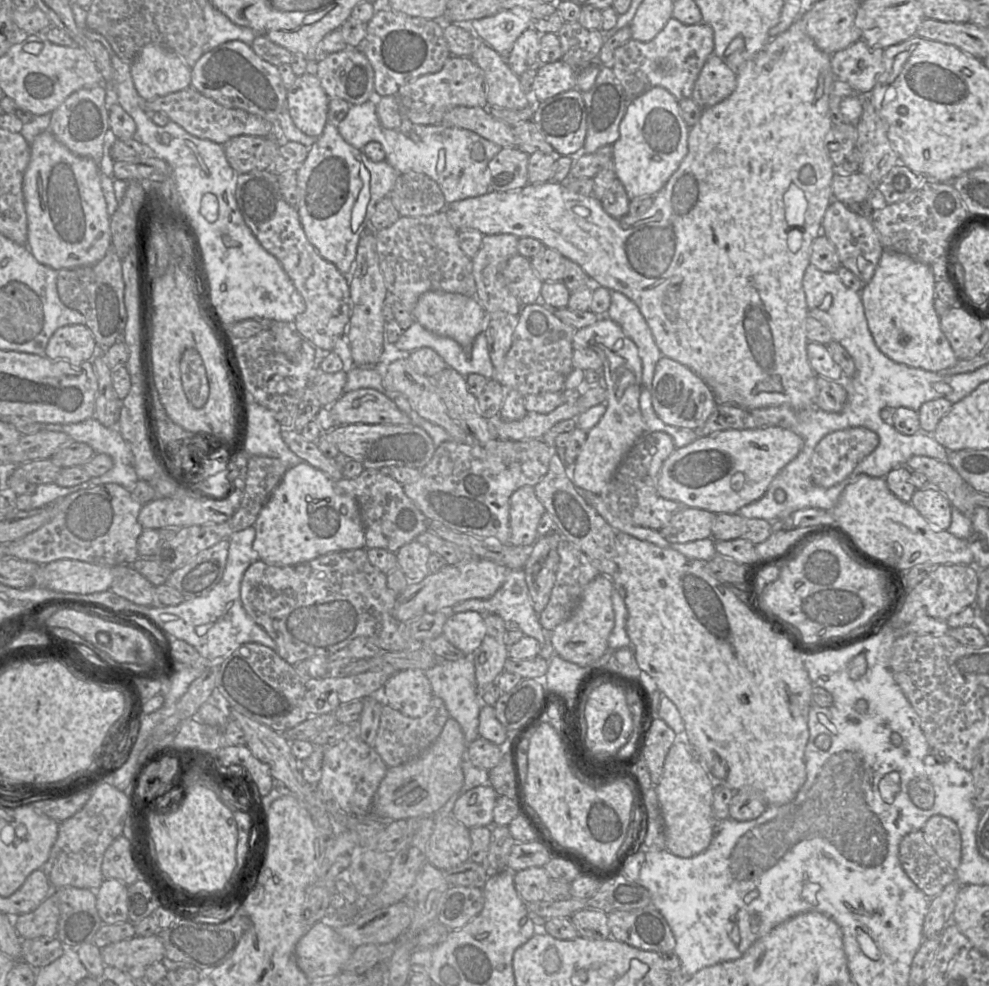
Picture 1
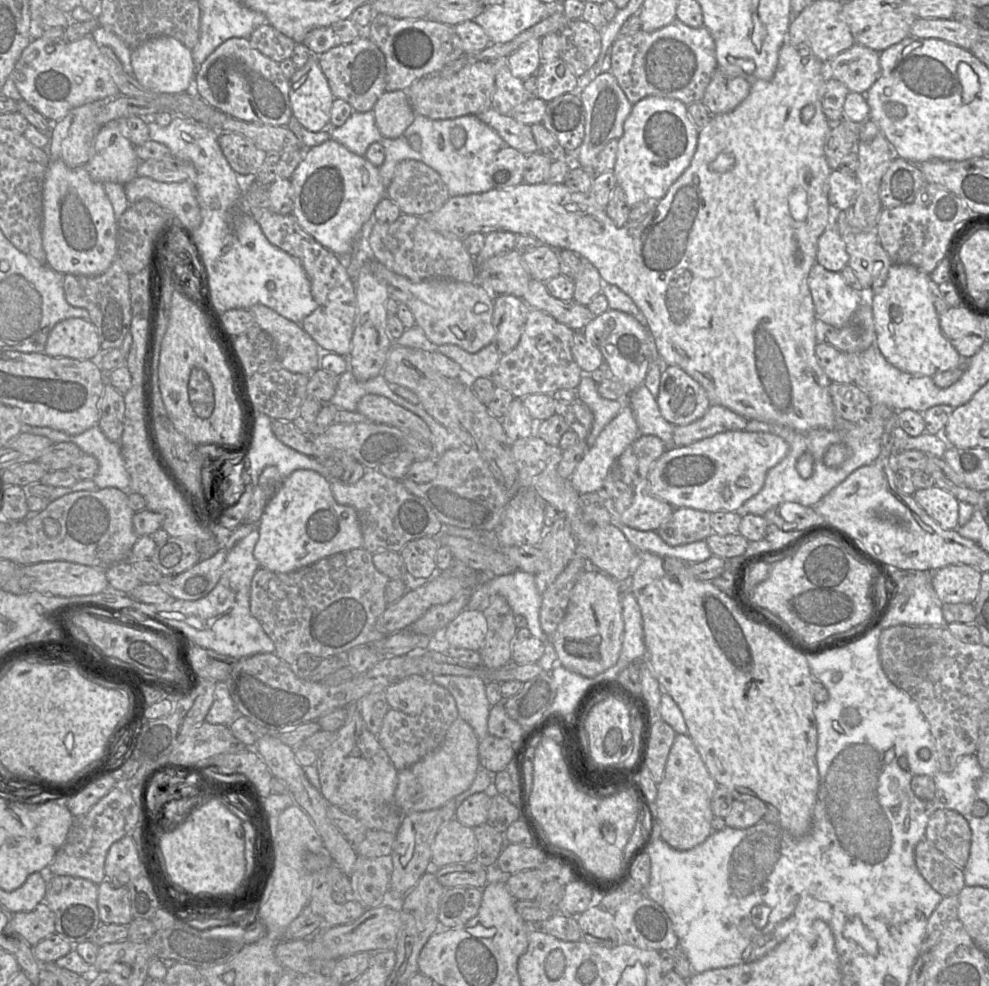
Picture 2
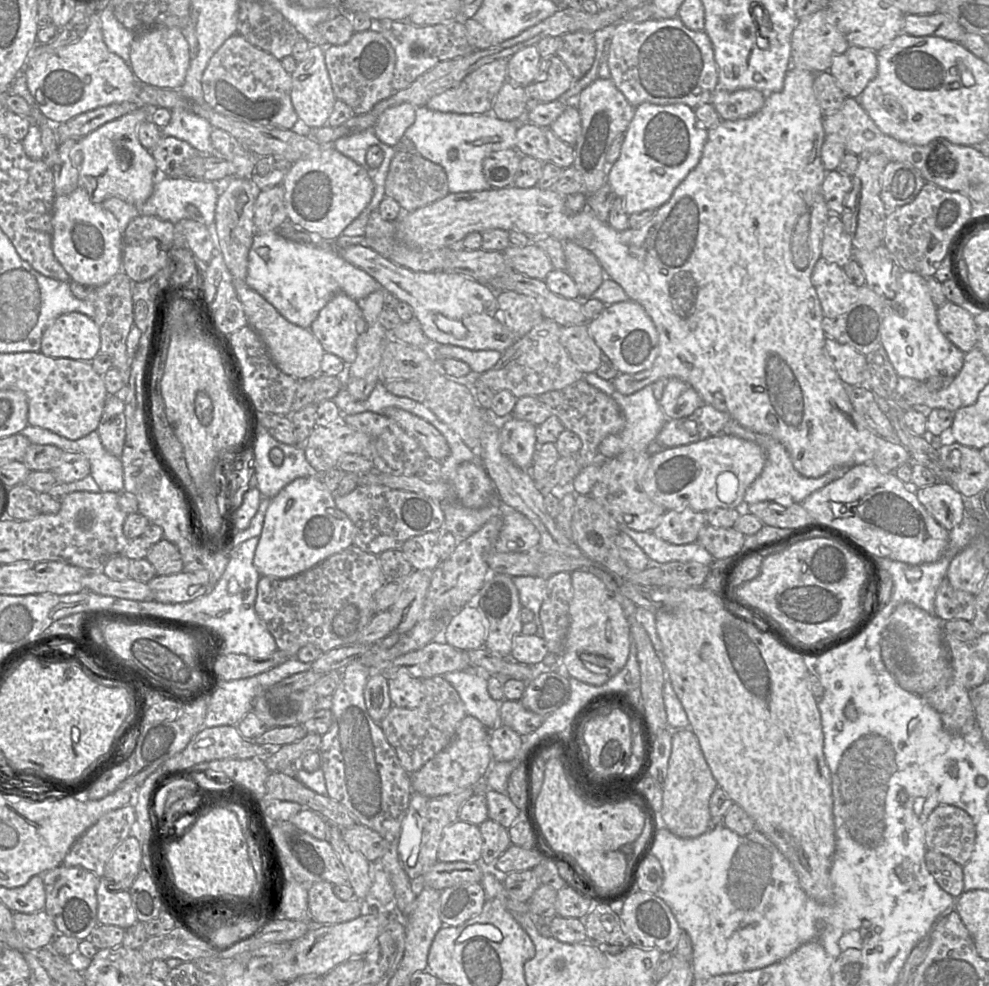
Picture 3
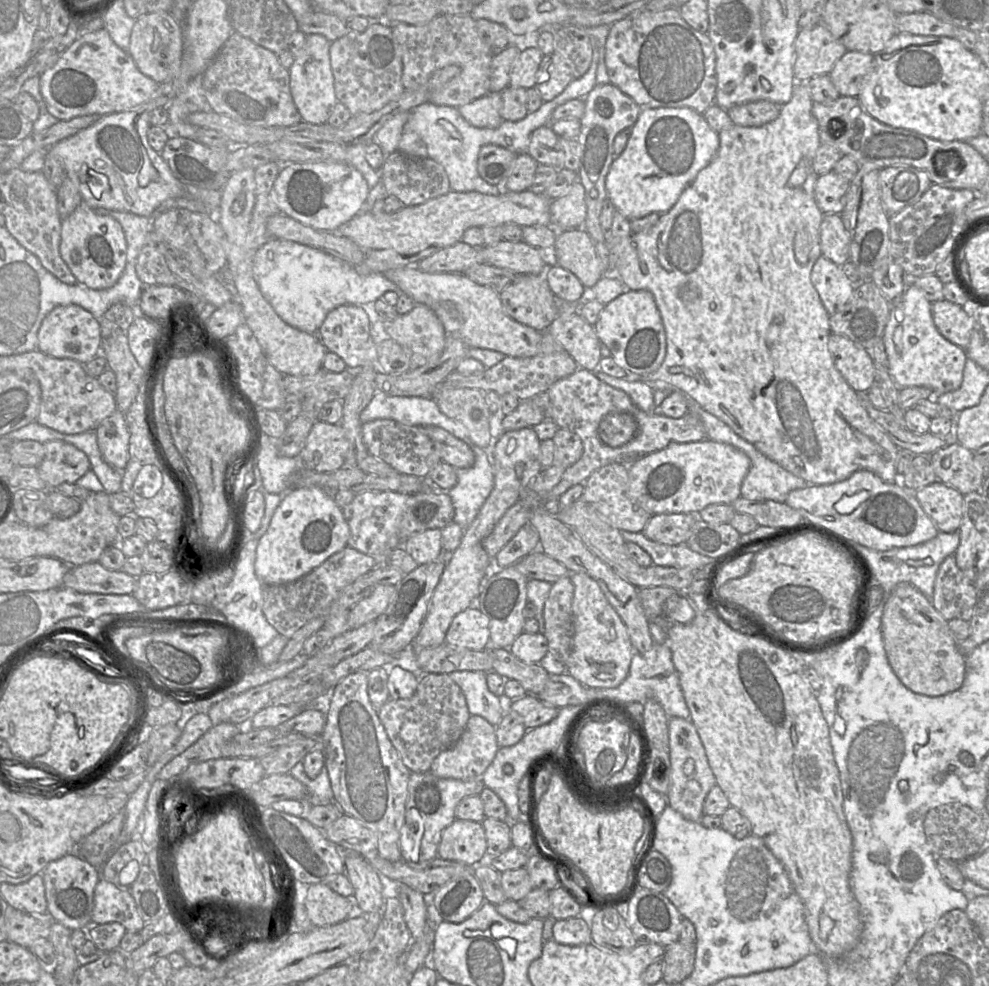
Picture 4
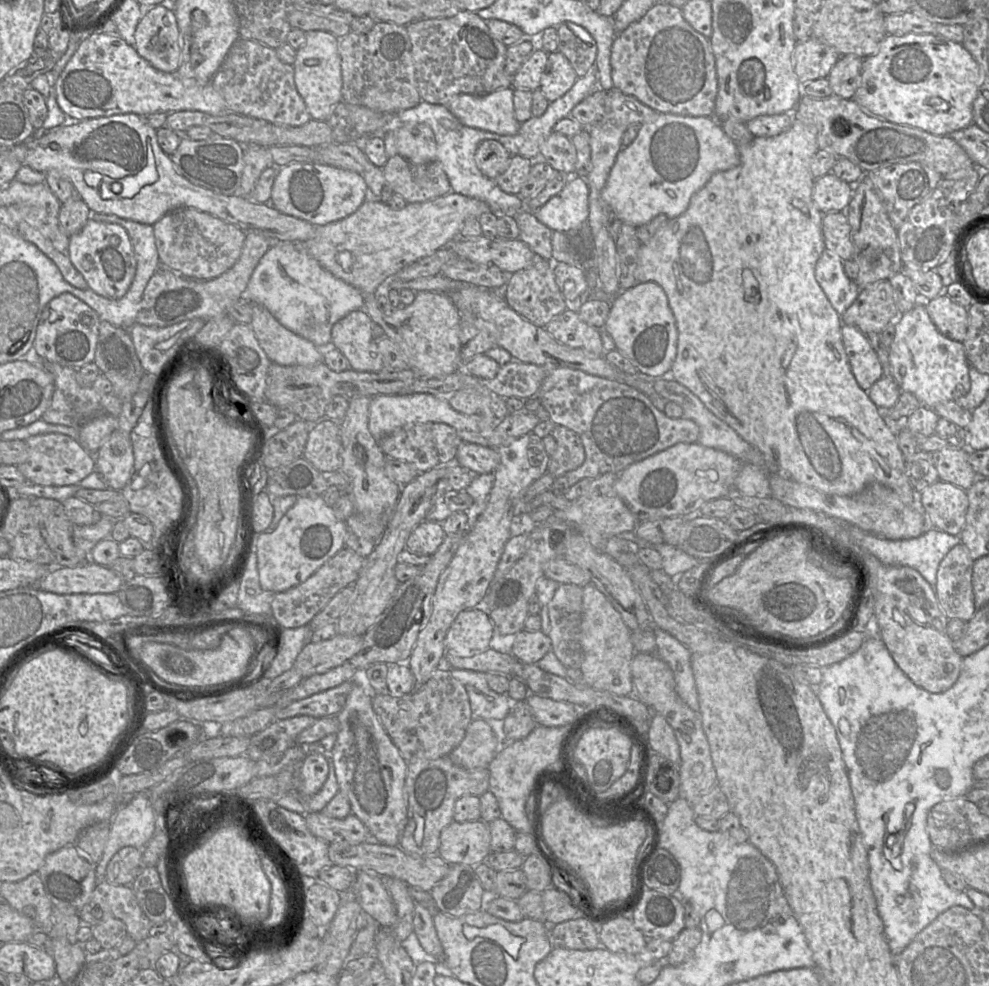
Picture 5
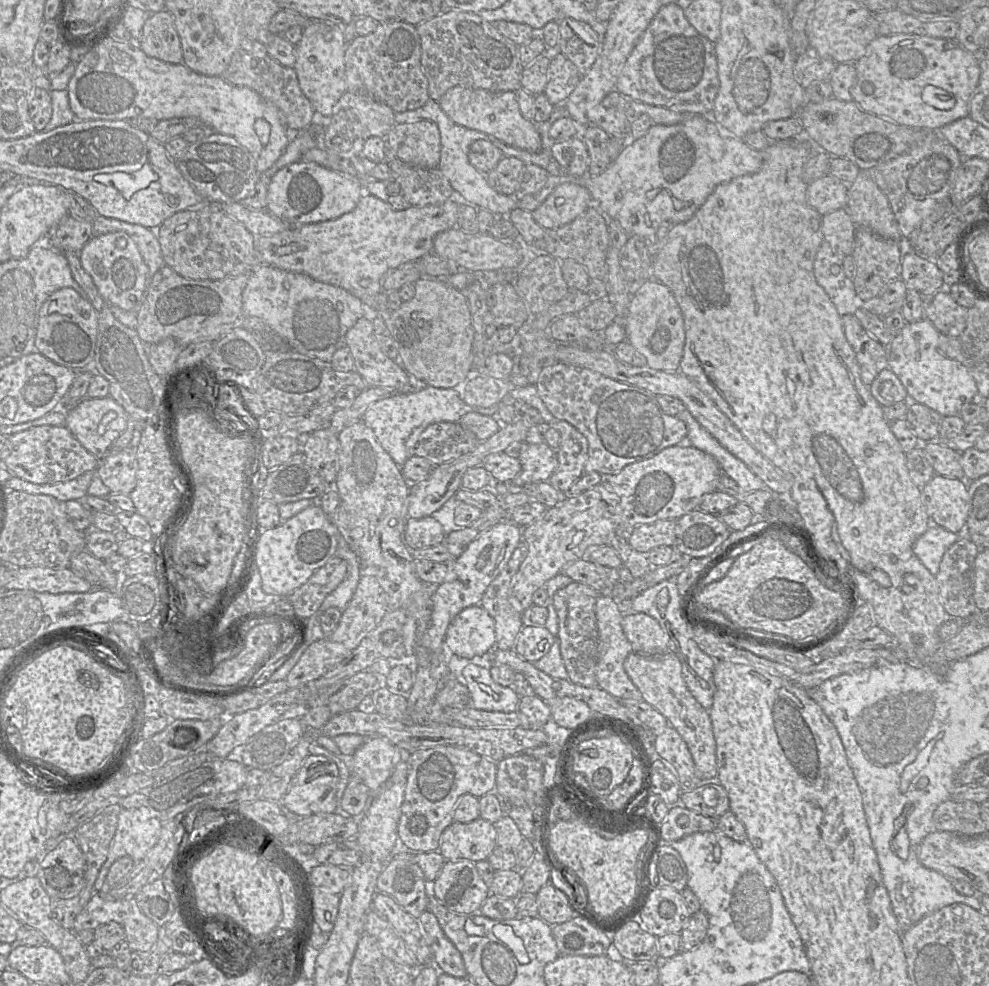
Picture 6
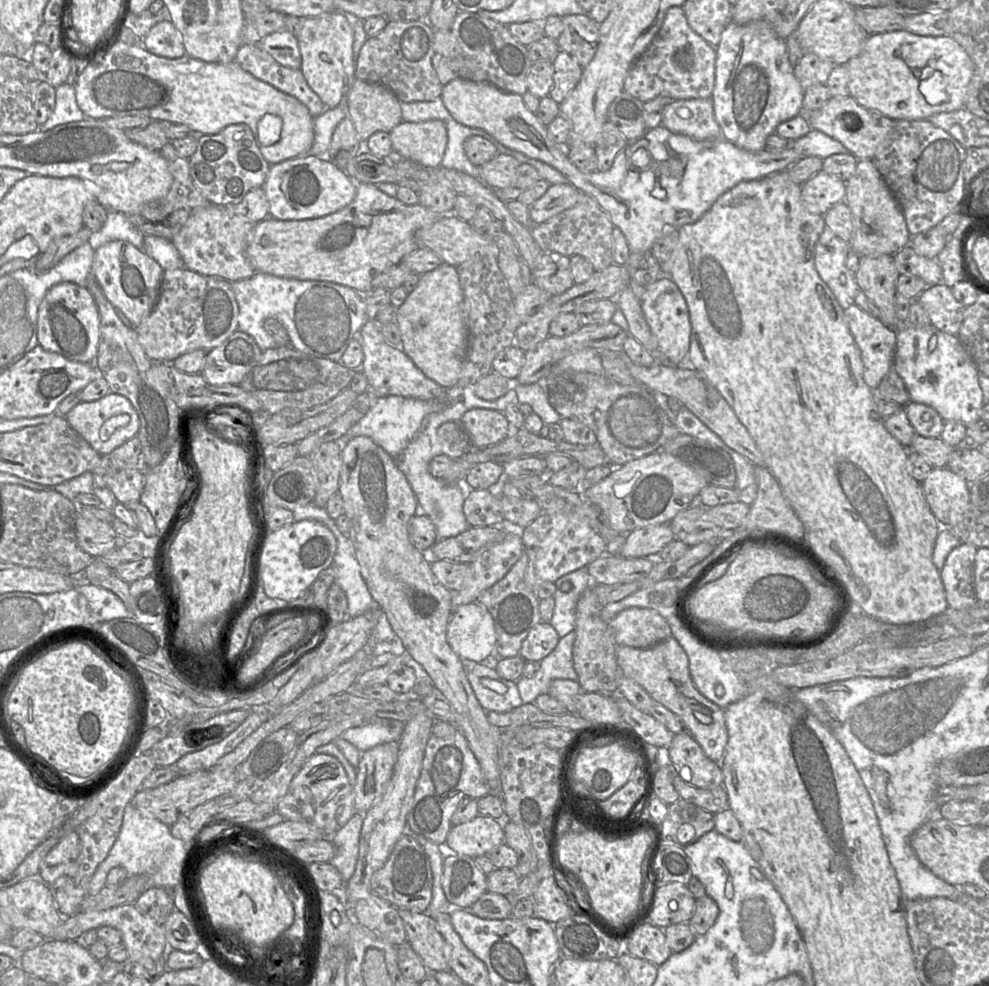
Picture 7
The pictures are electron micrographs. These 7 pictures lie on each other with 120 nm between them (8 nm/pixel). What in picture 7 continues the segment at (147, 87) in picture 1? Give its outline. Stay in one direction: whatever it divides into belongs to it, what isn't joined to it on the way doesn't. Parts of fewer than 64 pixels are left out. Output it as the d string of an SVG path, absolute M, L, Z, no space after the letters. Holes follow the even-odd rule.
M160 21L143 37L143 47L152 54L177 59L186 54L181 33L171 21Z

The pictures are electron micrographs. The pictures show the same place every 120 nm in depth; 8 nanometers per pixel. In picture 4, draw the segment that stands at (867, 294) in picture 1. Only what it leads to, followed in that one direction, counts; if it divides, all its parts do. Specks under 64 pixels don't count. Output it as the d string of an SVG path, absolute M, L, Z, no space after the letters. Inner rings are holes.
M914 283L909 284L902 297L892 303L882 339L888 358L888 372L897 386L900 388L923 386L930 388L934 395L940 395L961 386L968 357L965 349L951 343L940 334L933 321L931 304L919 287Z

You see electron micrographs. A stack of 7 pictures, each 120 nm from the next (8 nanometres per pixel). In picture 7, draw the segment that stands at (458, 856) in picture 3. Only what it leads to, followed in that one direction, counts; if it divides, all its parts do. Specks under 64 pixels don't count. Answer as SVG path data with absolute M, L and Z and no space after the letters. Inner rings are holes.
M478 814L468 822L452 825L445 843L439 846L443 846L446 851L476 858L481 855L487 855L492 849L502 843L504 843L503 820Z

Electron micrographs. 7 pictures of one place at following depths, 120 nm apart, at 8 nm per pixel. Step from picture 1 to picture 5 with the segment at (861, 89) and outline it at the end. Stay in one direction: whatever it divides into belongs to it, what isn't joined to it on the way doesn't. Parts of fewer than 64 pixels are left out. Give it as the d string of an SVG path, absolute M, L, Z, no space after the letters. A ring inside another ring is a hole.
M856 55L840 56L827 77L834 95L853 99L860 84L862 64L863 59Z

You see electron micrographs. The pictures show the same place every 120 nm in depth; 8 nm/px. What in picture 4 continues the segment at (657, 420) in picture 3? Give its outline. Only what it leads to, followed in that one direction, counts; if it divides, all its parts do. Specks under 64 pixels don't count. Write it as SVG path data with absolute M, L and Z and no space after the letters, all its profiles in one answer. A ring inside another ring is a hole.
M595 370L594 374L606 384L624 391L632 402L642 411L653 413L658 411L654 404L654 390L644 381L628 381L624 378L616 378Z

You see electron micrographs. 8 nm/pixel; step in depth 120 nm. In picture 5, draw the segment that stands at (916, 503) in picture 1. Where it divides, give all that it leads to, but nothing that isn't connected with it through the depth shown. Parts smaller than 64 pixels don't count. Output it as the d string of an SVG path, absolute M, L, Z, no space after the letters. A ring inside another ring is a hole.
M937 480L919 493L928 524L950 535L960 535L968 509L966 491Z

